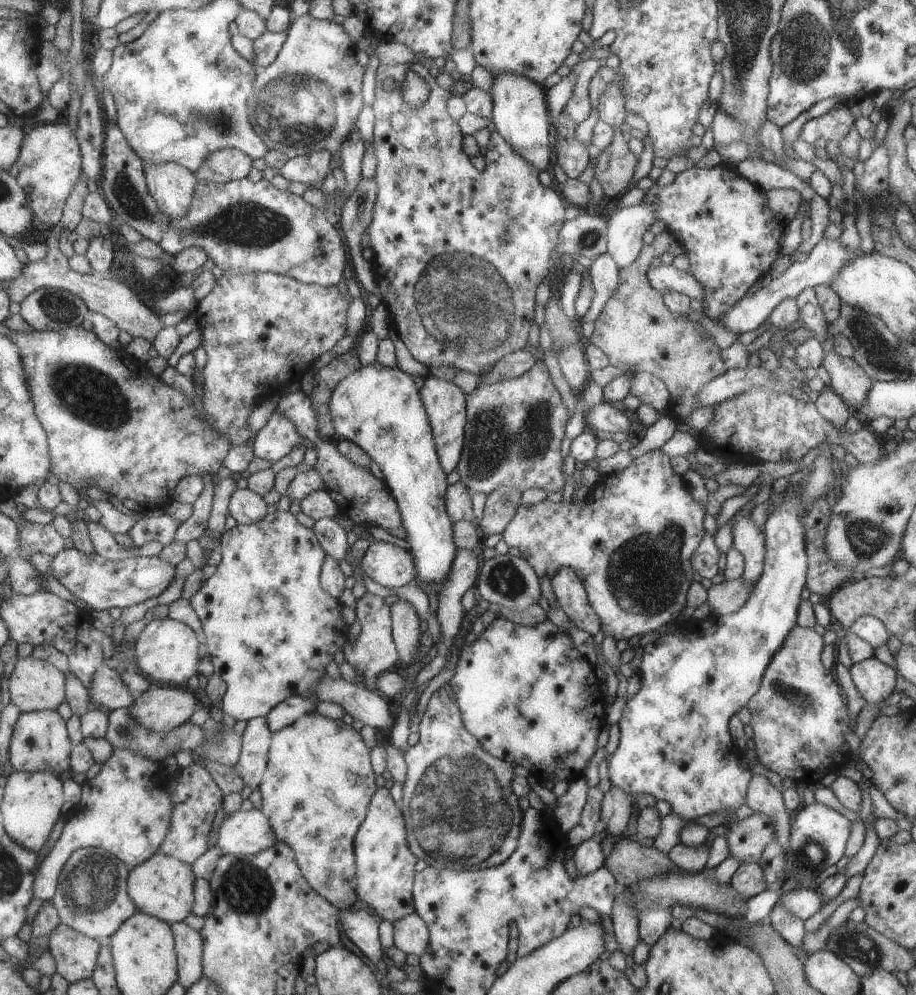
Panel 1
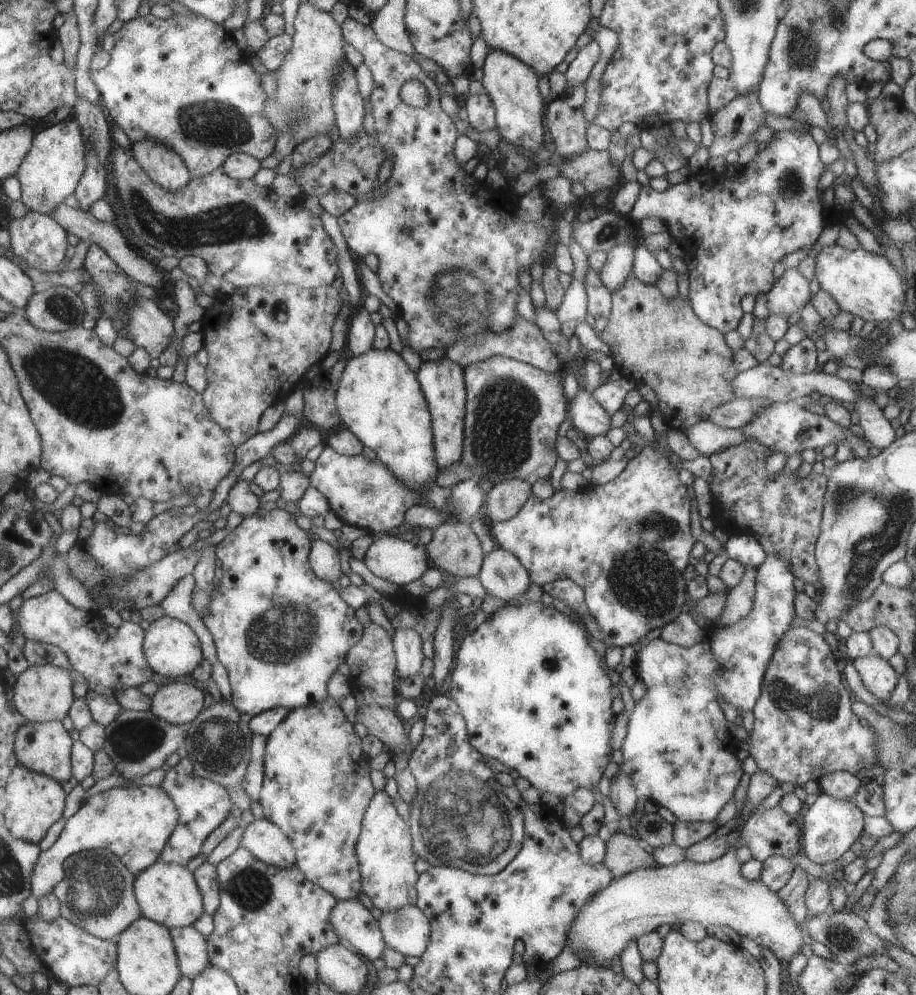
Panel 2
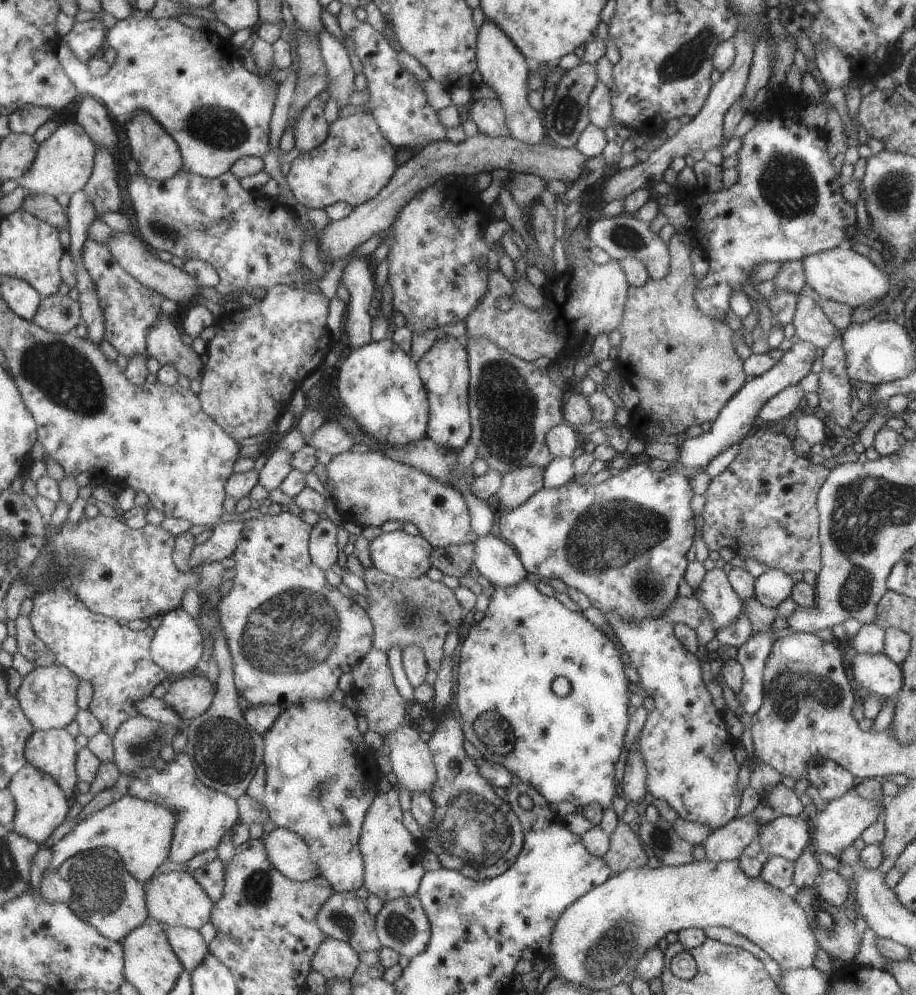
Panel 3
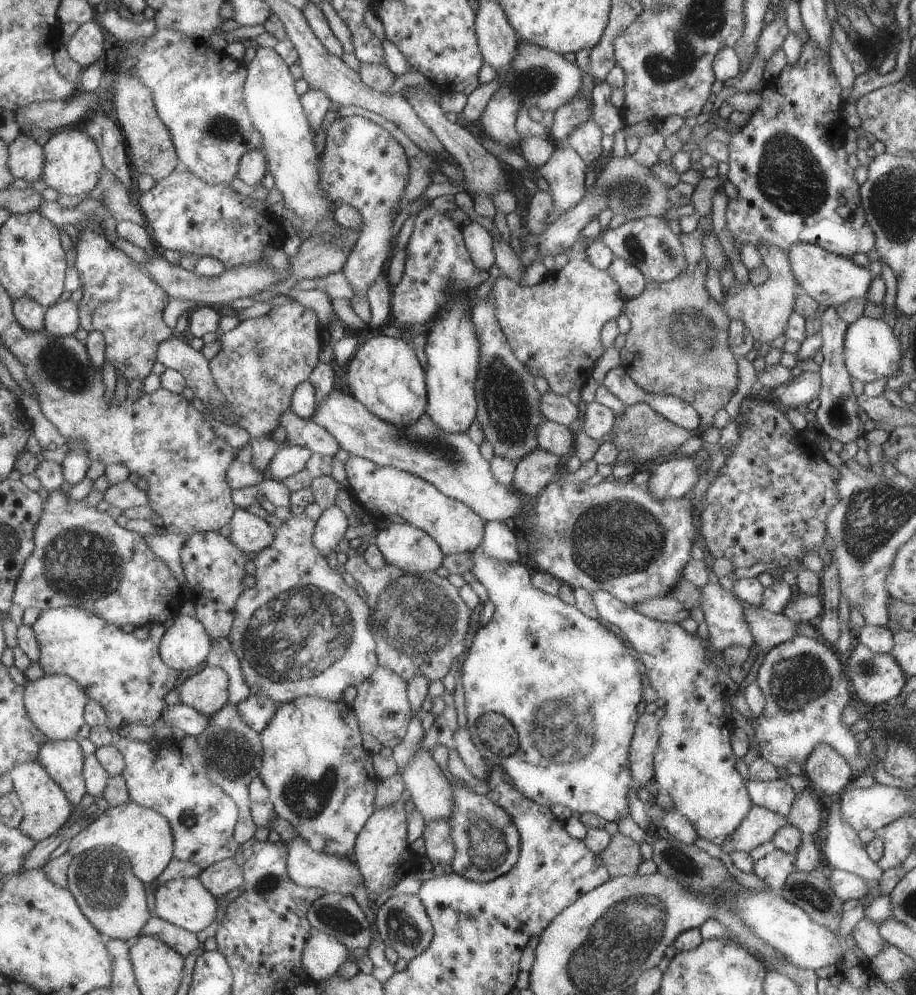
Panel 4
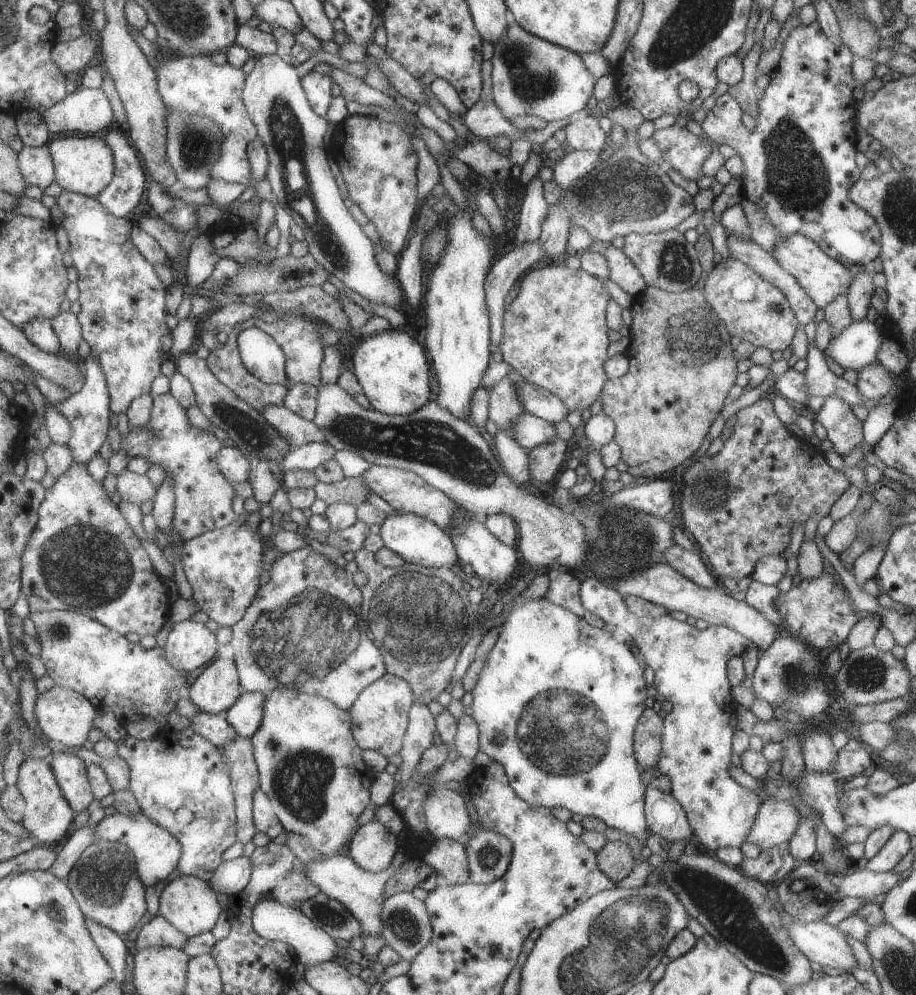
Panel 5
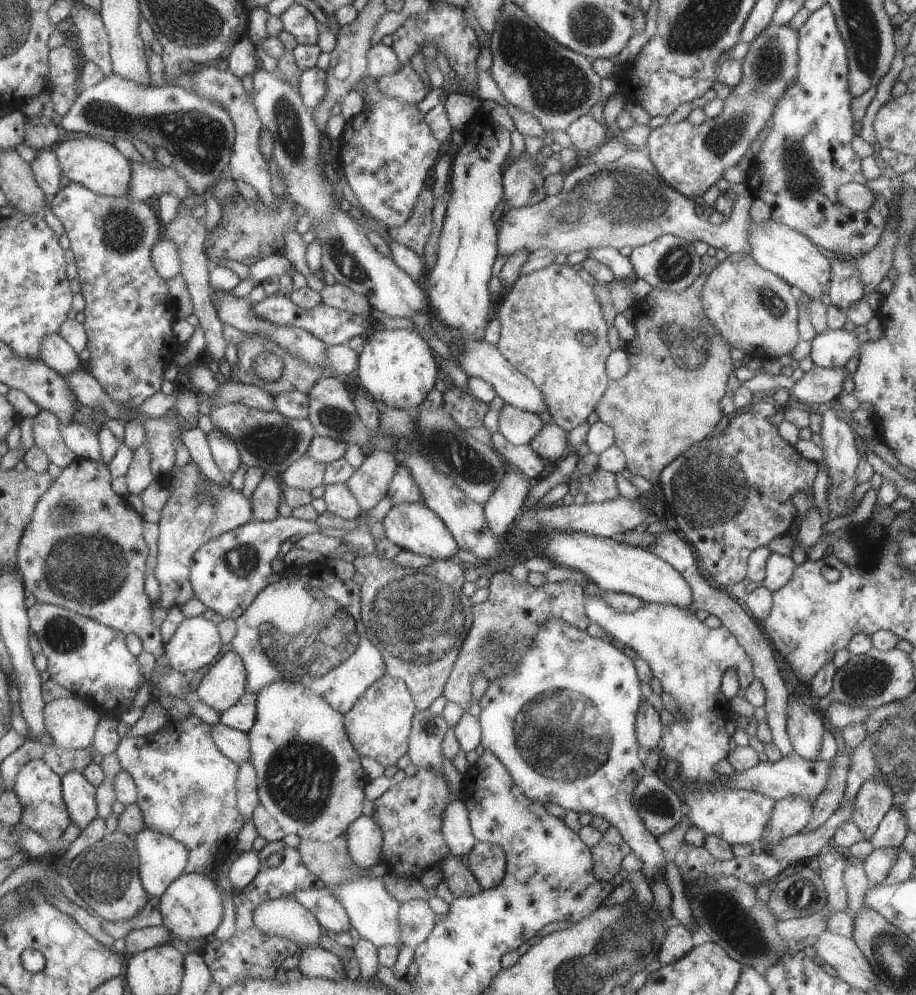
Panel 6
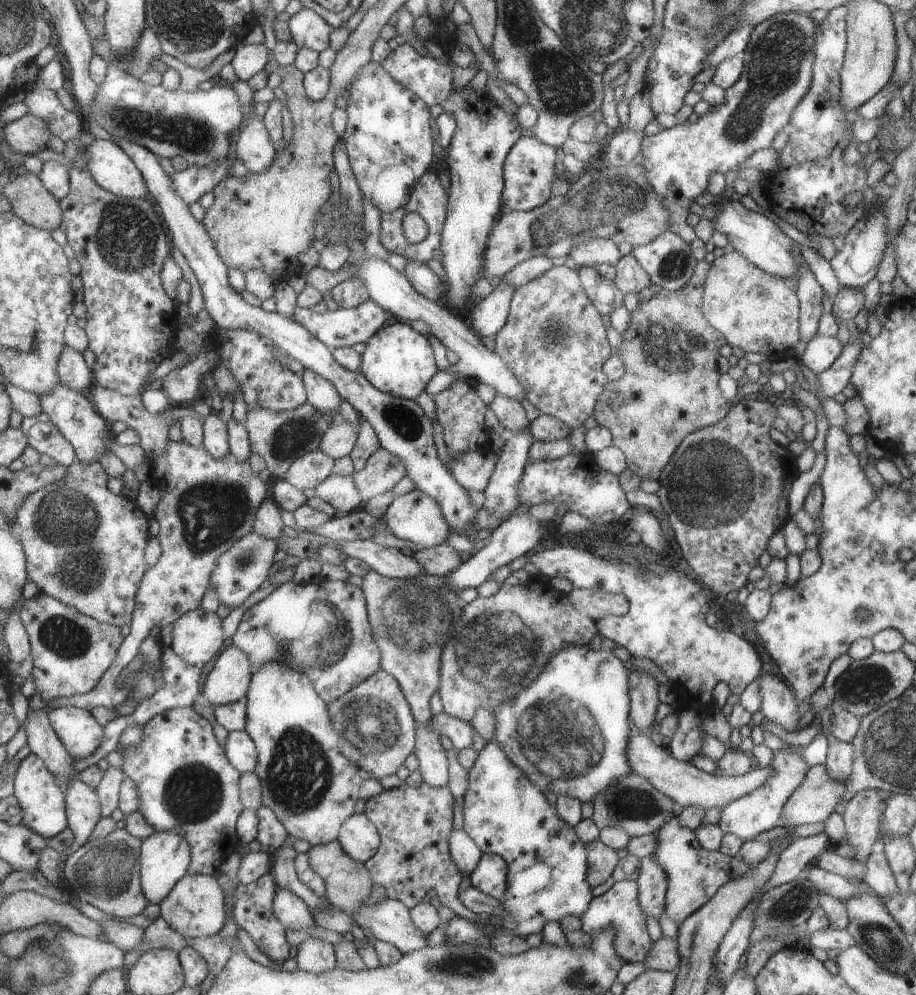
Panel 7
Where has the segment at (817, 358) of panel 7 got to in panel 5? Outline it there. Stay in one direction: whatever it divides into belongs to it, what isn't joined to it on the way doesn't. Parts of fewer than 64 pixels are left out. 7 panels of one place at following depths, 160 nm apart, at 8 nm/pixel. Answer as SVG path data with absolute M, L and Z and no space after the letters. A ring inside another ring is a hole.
M865 319L853 321L830 339L823 354L844 370L859 372L878 361L876 353L884 335L882 329Z

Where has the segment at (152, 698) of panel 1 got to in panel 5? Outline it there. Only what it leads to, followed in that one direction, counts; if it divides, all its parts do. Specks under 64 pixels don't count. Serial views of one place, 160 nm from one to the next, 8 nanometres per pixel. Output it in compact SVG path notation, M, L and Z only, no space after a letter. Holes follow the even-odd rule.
M218 657L187 687L185 695L198 711L217 715L233 706L240 696L239 687L235 664Z

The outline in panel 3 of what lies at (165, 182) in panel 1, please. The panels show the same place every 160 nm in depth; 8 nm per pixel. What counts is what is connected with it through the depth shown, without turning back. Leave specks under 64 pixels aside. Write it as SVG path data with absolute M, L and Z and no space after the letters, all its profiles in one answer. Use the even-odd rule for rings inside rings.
M137 112L133 114L133 118L129 118L125 122L125 132L127 132L127 140L131 148L131 156L139 167L140 174L145 178L155 181L165 181L173 178L173 174L177 174L183 168L183 162L179 153L177 144L173 141L171 135L163 130L149 114L145 112Z

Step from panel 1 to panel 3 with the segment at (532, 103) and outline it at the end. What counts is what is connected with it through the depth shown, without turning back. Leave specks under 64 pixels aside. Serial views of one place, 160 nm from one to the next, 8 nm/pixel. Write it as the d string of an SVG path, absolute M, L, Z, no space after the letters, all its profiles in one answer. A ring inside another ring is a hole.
M484 20L477 32L476 71L481 75L482 82L497 94L496 99L503 108L509 137L527 145L535 145L542 142L546 132L542 124L542 116L529 106L527 100L529 94L527 76L530 69L530 63L515 48L513 42L493 22Z

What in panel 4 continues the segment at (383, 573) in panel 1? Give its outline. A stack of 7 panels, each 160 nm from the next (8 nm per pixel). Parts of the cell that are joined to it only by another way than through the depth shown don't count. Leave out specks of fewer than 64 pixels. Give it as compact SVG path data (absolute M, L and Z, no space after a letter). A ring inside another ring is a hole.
M406 522L389 523L377 530L373 544L381 552L383 562L399 568L403 574L434 571L444 556L429 534Z

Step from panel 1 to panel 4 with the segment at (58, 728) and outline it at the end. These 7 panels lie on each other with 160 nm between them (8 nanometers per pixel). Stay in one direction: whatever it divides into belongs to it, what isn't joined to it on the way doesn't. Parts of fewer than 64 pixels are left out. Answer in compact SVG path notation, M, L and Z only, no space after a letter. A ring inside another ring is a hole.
M50 739L39 750L39 762L47 768L53 780L63 787L74 806L81 804L88 793L84 776L86 758L79 743L79 739Z

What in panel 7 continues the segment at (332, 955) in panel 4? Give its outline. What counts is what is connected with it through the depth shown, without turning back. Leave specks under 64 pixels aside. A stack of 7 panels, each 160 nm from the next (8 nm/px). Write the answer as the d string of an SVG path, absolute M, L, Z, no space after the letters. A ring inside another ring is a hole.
M277 886L272 898L272 911L274 917L285 929L315 927L313 917L308 906L290 890Z

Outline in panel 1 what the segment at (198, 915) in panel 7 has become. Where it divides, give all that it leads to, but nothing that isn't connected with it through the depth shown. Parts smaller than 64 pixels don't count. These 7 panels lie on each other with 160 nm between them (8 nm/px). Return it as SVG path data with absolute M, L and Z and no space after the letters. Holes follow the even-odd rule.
M158 851L152 858L129 868L127 892L129 899L142 914L153 916L171 925L183 921L183 918L191 913L194 880L189 865Z

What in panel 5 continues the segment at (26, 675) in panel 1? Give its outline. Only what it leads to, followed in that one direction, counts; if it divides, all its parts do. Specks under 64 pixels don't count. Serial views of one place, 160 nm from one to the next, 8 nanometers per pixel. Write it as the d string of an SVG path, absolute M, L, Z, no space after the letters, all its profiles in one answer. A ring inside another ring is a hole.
M55 686L51 690L38 693L36 700L36 720L46 737L62 743L67 748L83 747L89 740L89 732L95 727L95 718L101 712L87 699L87 696L80 694L65 686Z

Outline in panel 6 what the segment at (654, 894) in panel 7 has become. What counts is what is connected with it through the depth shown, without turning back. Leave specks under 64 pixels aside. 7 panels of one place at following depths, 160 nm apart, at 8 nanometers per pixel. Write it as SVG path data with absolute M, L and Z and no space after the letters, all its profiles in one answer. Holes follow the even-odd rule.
M550 618L540 626L530 647L517 660L516 667L501 678L489 682L487 690L478 703L480 712L477 718L481 729L480 744L484 750L490 750L502 762L502 765L509 771L509 776L513 779L513 782L527 798L541 804L551 802L551 804L557 804L563 809L574 810L578 813L589 812L589 814L605 818L613 828L617 829L631 852L641 860L640 872L649 885L649 881L664 876L666 858L664 858L663 851L658 847L656 838L645 830L637 811L632 807L630 801L633 787L646 772L640 754L641 748L638 746L634 729L636 712L643 698L639 682L637 672L635 672L632 664L632 655L628 651L619 650L603 639L590 637L585 631L563 622L560 618Z

